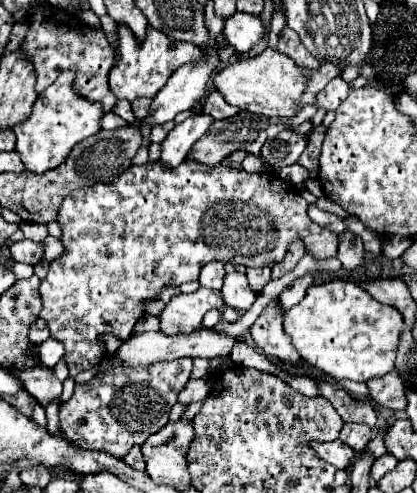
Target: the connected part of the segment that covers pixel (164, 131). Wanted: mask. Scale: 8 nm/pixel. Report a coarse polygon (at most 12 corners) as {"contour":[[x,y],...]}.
{"contour":[[175,122],[157,124],[151,130],[151,142],[163,142]]}

